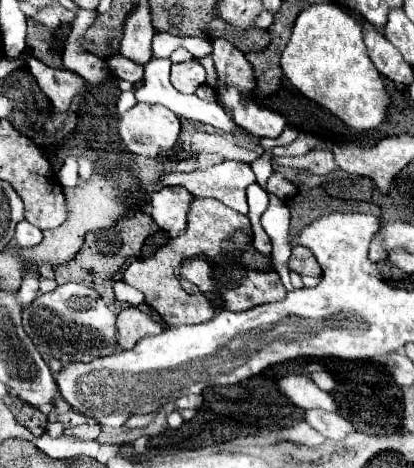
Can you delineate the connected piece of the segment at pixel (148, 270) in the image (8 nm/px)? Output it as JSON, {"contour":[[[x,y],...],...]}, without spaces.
{"contour":[[[195,199],[195,203],[191,205],[189,211],[189,227],[187,231],[173,239],[171,243],[159,247],[155,251],[153,257],[141,259],[131,263],[125,273],[123,273],[123,281],[135,289],[139,289],[147,303],[165,319],[165,323],[169,327],[177,327],[177,325],[197,325],[203,323],[207,319],[211,319],[215,315],[215,309],[211,307],[209,299],[203,293],[187,293],[179,279],[177,279],[177,269],[189,261],[189,257],[207,257],[211,261],[219,261],[219,255],[223,255],[223,241],[237,229],[245,229],[249,227],[249,219],[231,211],[229,207],[225,207],[221,201],[217,199]]]}

